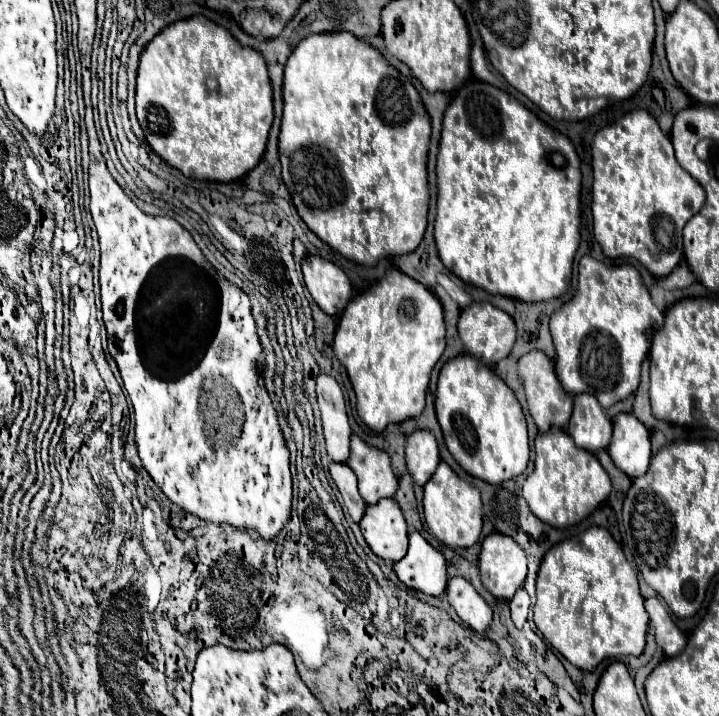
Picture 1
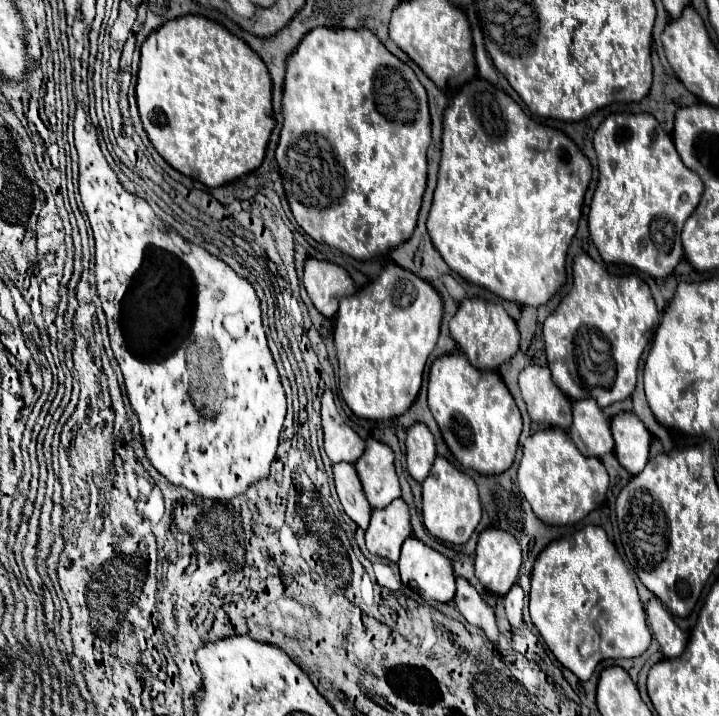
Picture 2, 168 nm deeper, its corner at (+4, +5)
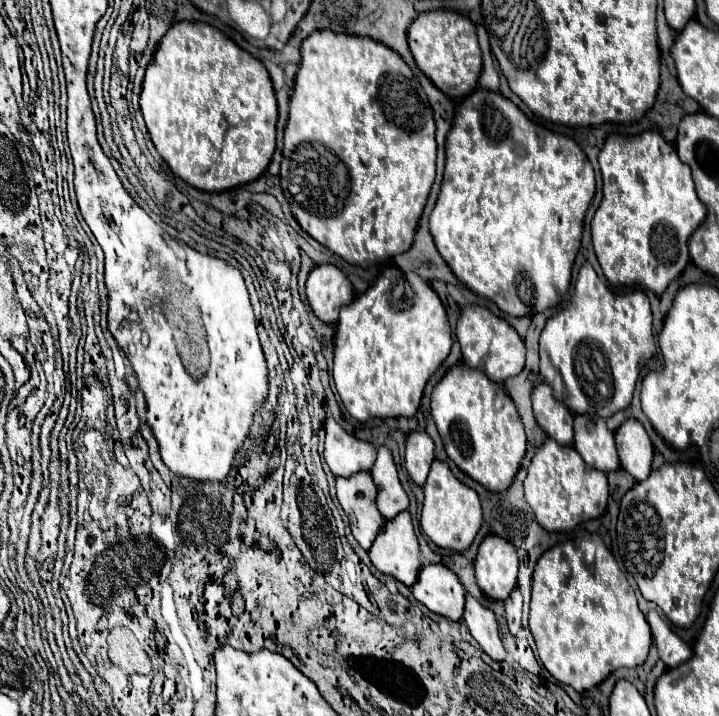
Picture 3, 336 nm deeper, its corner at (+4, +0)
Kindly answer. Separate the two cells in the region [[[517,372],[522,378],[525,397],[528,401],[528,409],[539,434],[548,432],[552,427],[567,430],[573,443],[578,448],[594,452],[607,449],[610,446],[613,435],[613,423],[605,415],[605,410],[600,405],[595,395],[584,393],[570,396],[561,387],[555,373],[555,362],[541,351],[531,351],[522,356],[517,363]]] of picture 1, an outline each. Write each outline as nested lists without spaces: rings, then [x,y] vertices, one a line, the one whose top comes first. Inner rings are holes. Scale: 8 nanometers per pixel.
[[[531,351],[520,358],[517,366],[517,372],[522,378],[523,388],[526,391],[528,409],[539,434],[548,432],[552,427],[565,430],[573,413],[573,396],[561,387],[555,373],[555,362],[541,351]]]
[[[584,393],[573,396],[573,413],[567,425],[567,433],[572,437],[573,443],[578,448],[594,452],[607,449],[610,446],[613,435],[613,423],[605,415],[605,410],[600,405],[595,395]]]

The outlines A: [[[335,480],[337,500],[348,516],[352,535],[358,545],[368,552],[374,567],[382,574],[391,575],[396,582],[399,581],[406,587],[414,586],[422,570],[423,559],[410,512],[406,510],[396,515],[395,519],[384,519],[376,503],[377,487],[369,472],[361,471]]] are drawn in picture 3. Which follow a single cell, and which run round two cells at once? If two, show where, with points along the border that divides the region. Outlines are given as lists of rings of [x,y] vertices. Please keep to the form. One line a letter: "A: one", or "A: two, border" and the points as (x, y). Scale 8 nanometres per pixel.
A: two, border (387, 520), (375, 537), (371, 547), (366, 551)

